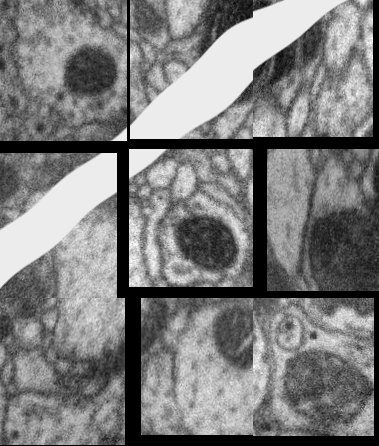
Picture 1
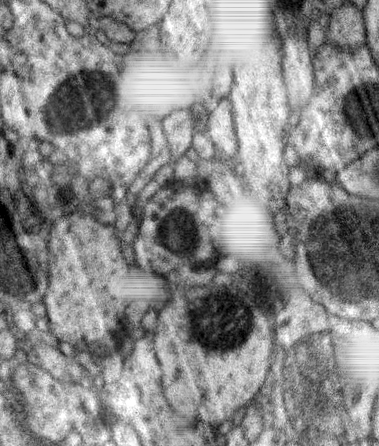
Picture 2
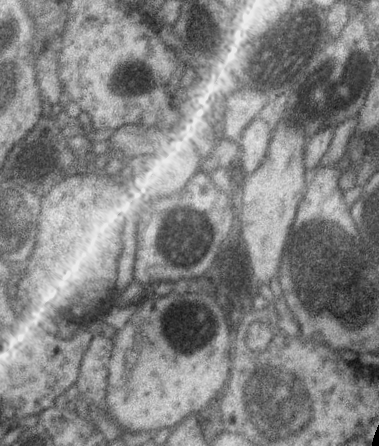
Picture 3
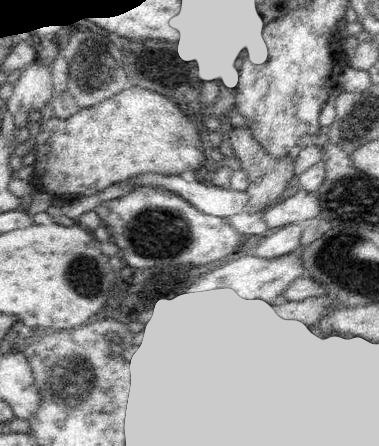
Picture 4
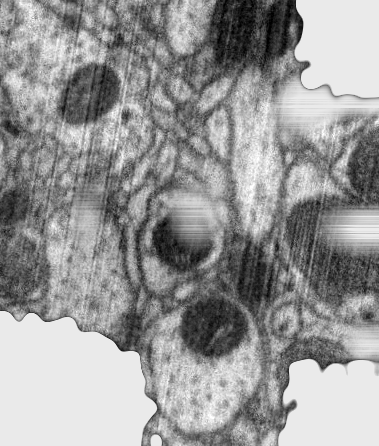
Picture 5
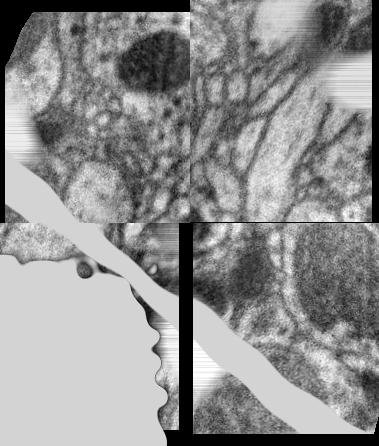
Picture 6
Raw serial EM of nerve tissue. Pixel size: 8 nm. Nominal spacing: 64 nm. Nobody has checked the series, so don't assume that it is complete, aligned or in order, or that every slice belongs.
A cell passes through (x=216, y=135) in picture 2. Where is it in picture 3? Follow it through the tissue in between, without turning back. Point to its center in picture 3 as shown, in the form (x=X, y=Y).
(x=253, y=140)

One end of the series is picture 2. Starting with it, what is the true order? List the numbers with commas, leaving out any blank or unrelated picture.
2, 6, 5, 1, 3, 4

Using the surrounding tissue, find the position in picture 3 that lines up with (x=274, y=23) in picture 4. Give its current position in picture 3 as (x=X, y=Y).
(x=68, y=56)

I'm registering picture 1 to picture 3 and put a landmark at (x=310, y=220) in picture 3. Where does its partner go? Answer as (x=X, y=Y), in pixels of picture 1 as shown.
(x=325, y=214)

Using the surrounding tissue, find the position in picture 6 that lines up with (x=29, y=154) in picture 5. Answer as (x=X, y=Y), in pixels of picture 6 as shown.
(x=87, y=93)

